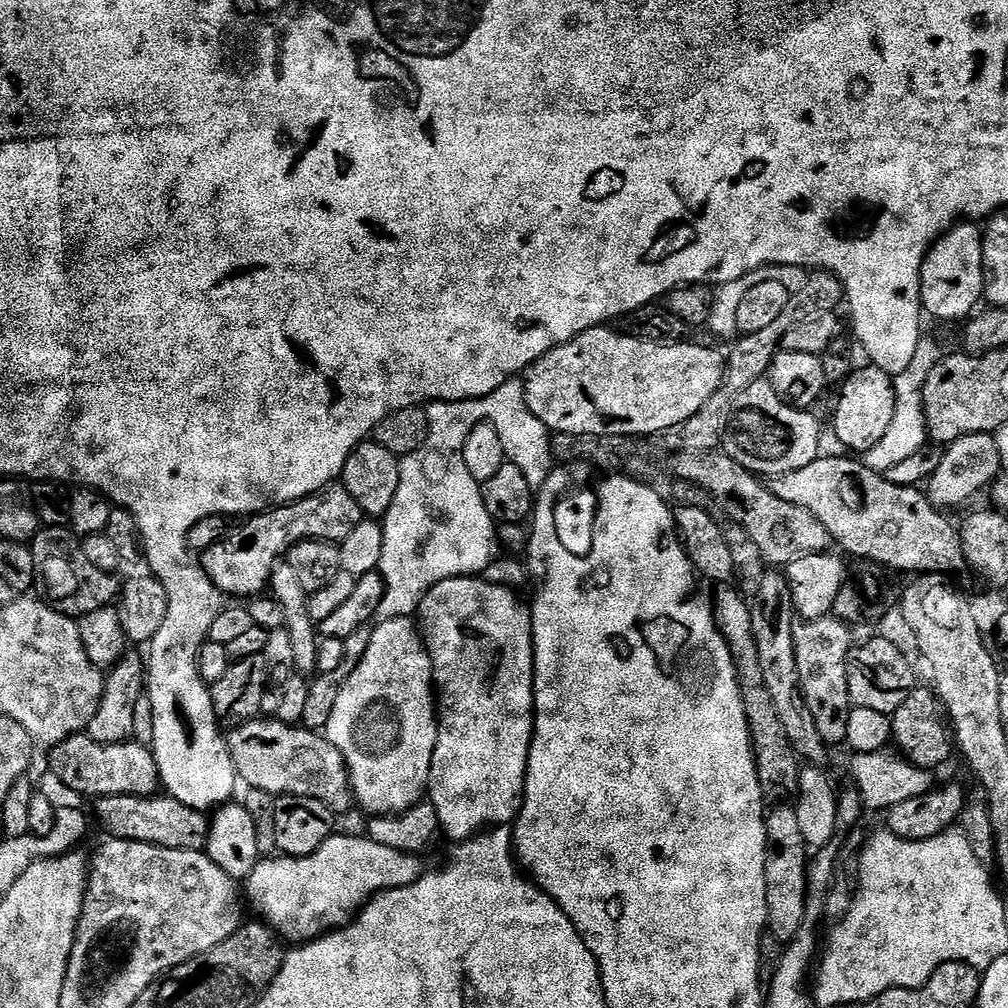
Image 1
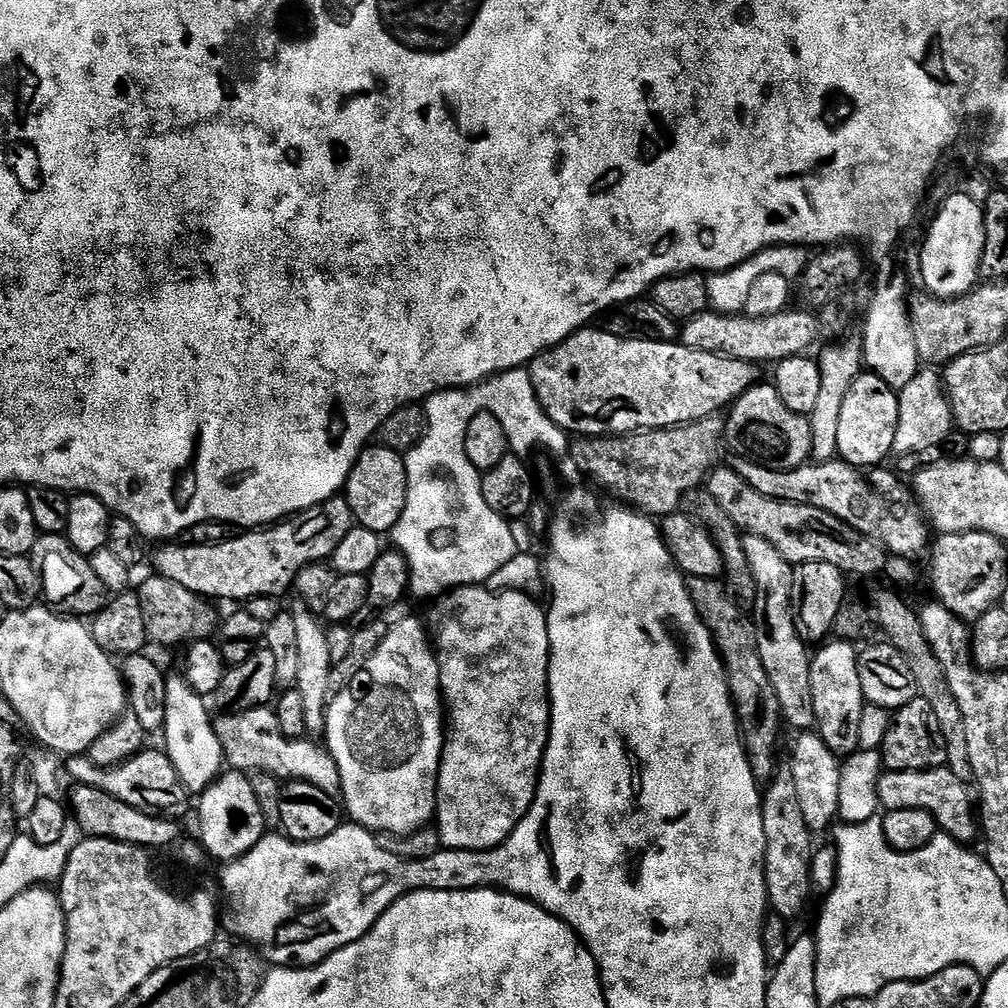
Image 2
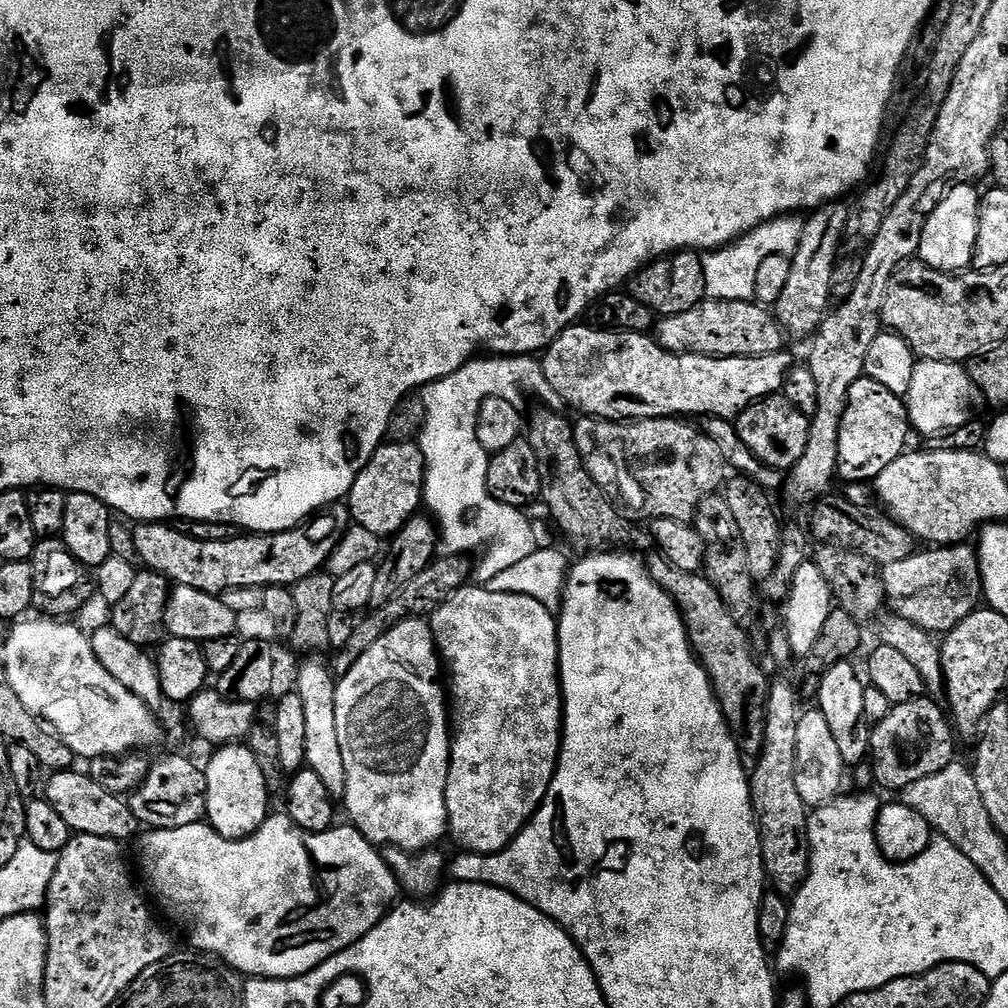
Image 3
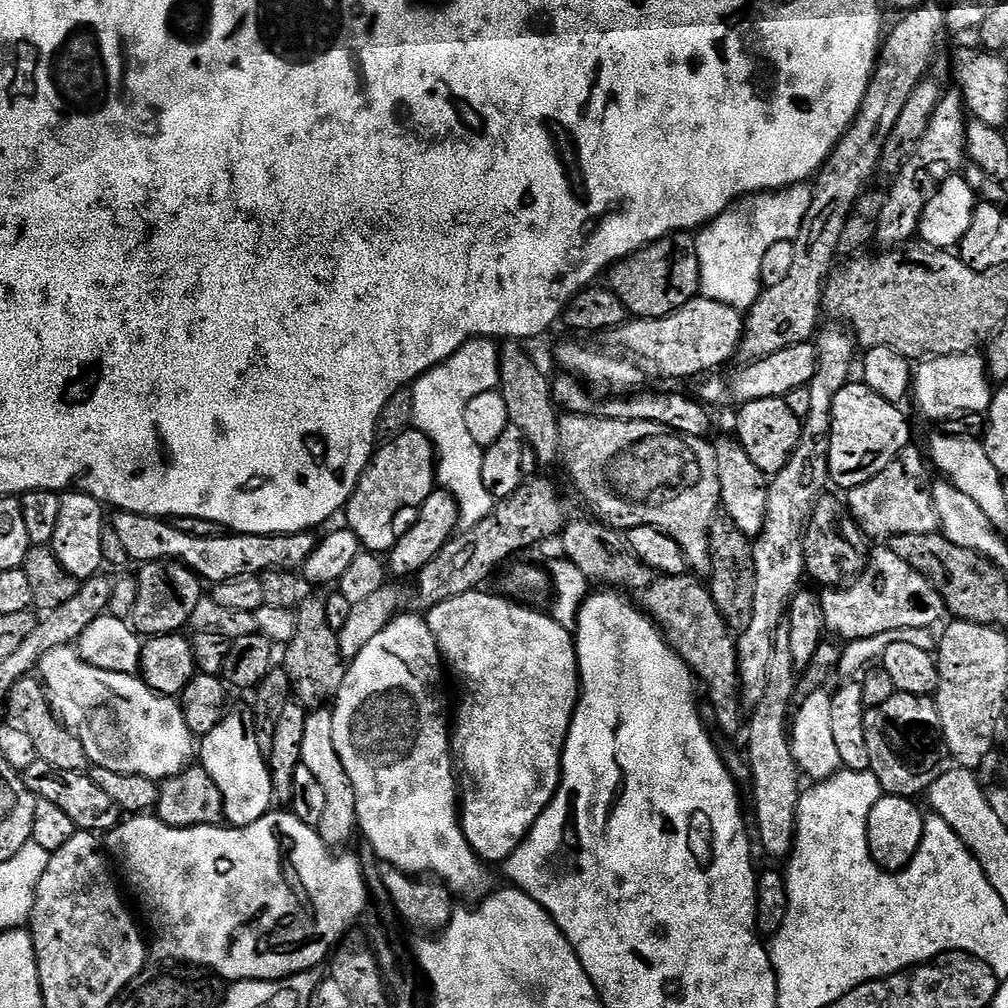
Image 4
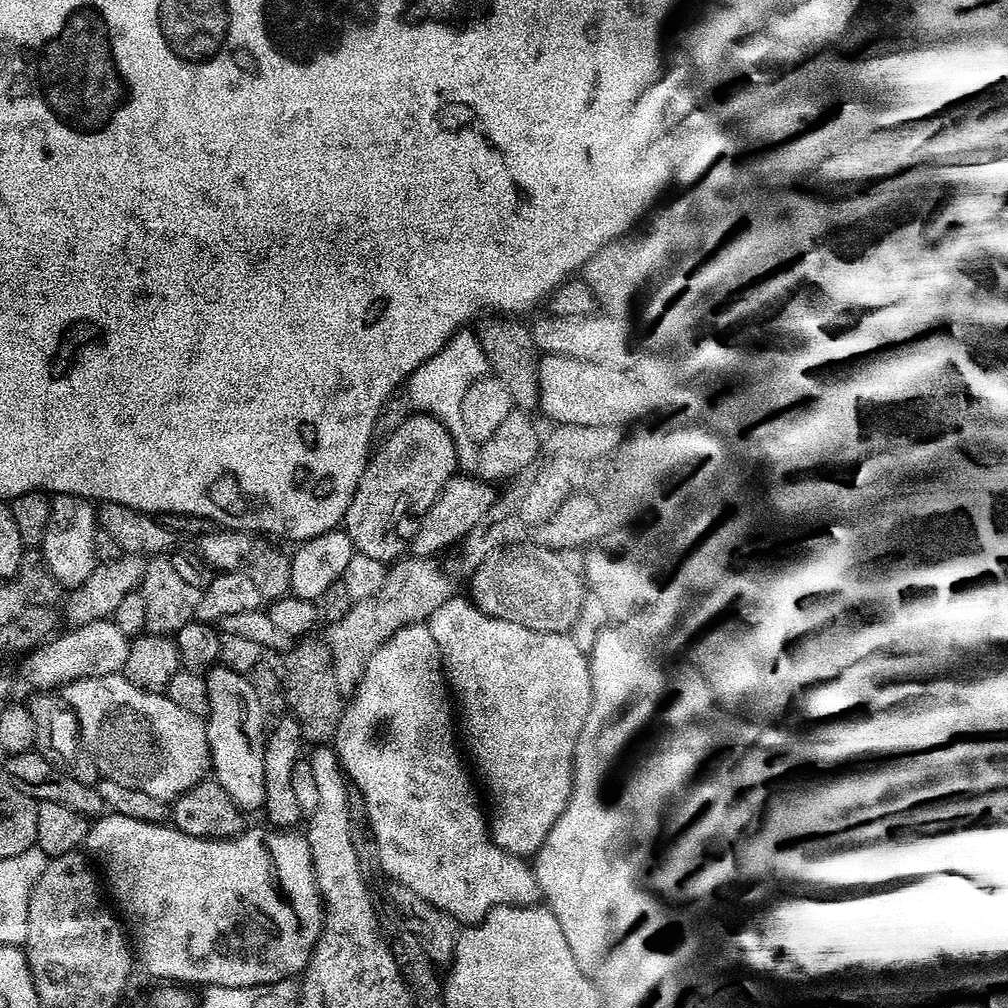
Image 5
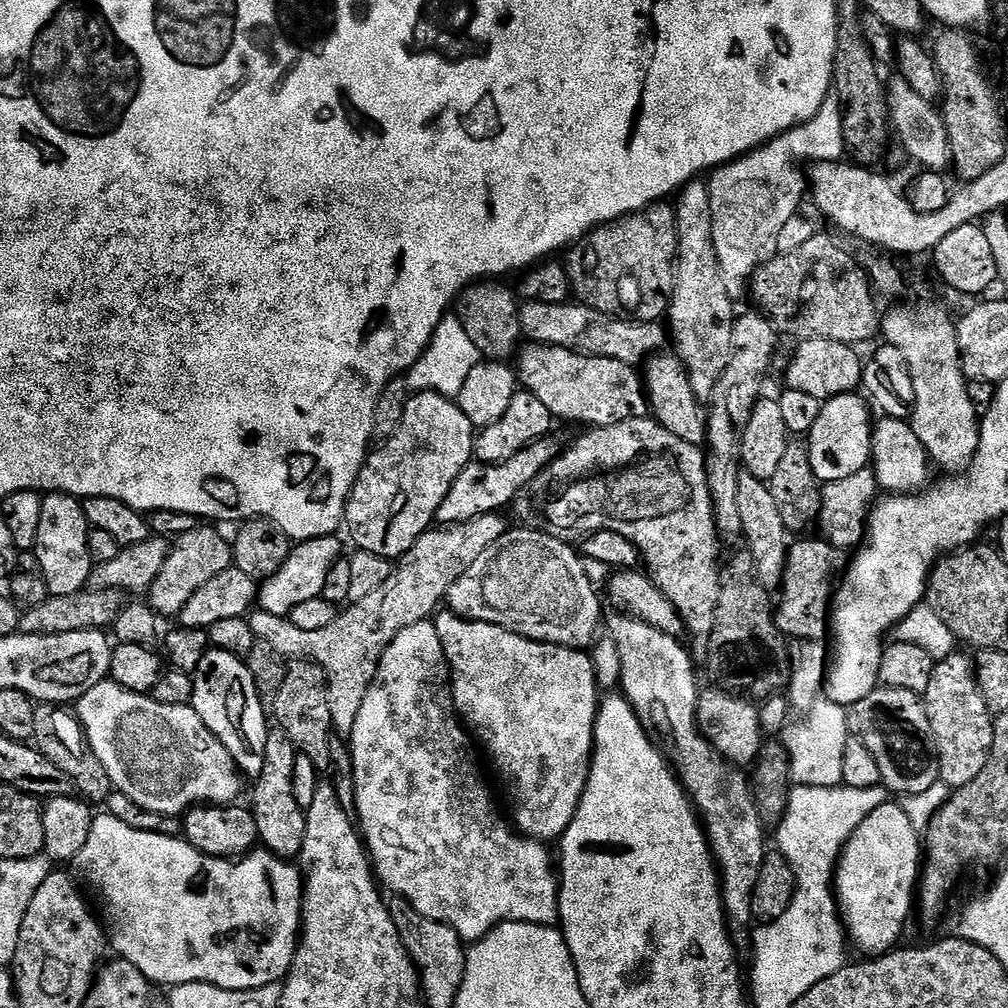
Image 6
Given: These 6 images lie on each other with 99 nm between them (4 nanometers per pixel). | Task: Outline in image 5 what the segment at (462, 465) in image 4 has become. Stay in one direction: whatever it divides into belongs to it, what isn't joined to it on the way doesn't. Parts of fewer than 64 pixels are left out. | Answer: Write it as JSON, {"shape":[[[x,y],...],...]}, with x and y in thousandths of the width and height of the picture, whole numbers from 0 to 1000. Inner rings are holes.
{"shape":[[[457,327],[435,352],[423,358],[405,376],[403,386],[414,410],[431,413],[441,423],[455,423],[458,419],[458,395],[462,395],[462,387],[470,379],[481,376],[485,369],[484,356],[471,328]]]}

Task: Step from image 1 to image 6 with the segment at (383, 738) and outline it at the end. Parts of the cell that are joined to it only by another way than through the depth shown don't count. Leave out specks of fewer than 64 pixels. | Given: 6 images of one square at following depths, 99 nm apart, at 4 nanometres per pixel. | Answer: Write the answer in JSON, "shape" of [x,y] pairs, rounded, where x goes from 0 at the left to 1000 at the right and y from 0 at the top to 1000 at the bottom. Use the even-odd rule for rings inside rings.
{"shape":[[[428,614],[415,617],[391,637],[379,649],[375,669],[363,688],[363,696],[359,696],[359,704],[355,704],[355,712],[351,716],[347,745],[350,754],[351,776],[353,777],[353,798],[355,821],[363,838],[363,844],[368,852],[371,869],[382,882],[386,881],[389,889],[398,889],[415,907],[427,911],[431,915],[438,915],[446,919],[461,935],[477,933],[486,923],[502,915],[522,915],[523,917],[551,918],[556,911],[556,879],[554,865],[550,860],[550,849],[544,846],[545,838],[525,829],[517,829],[511,820],[492,803],[492,794],[472,759],[472,750],[468,747],[469,735],[462,725],[448,694],[448,681],[444,665],[444,654],[438,645],[438,633],[435,633],[435,625]]]}

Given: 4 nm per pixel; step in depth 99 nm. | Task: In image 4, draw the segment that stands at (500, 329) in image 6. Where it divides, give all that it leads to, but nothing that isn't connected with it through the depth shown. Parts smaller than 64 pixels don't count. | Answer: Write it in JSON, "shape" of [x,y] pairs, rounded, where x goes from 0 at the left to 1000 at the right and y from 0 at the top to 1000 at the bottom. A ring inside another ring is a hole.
{"shape":[[[504,339],[496,345],[496,383],[495,389],[502,399],[502,407],[507,421],[514,423],[526,438],[533,457],[537,461],[548,460],[557,455],[556,450],[556,414],[554,402],[548,396],[548,383],[545,374],[536,370],[534,362],[528,358],[521,342]]]}

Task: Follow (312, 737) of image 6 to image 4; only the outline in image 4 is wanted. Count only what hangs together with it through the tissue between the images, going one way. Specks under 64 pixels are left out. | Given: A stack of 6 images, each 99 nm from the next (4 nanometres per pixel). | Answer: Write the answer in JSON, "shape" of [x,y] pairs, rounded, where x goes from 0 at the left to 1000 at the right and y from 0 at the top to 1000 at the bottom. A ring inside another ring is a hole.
{"shape":[[[308,589],[293,604],[296,613],[296,625],[292,633],[281,644],[282,668],[290,678],[291,691],[309,704],[324,699],[335,688],[341,676],[343,656],[337,648],[337,632],[335,627],[327,623],[323,613],[323,595],[320,590]]]}

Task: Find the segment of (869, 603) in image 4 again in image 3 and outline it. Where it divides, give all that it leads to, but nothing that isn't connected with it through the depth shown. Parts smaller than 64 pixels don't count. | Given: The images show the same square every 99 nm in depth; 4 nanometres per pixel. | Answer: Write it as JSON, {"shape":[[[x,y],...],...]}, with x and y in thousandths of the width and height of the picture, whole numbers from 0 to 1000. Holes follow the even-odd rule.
{"shape":[[[963,539],[941,540],[939,543],[922,543],[919,547],[910,547],[895,558],[883,558],[876,561],[875,572],[880,602],[888,610],[902,614],[907,620],[924,629],[939,629],[950,621],[973,598],[974,584],[972,572],[972,555],[969,545]]]}

